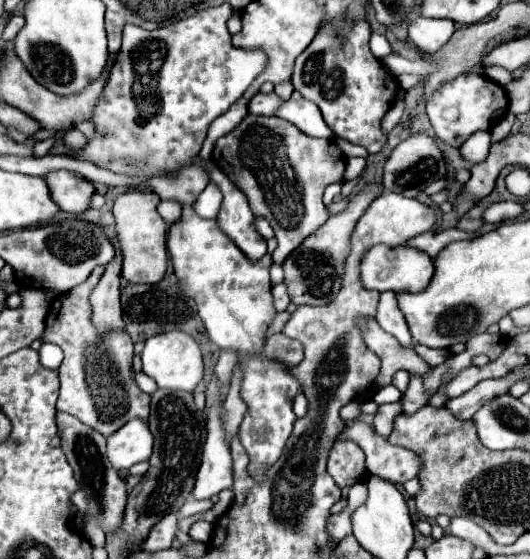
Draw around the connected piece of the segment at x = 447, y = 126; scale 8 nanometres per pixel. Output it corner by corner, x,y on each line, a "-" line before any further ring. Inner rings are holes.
460,75
458,79
442,85
426,105
428,119
434,127
434,133
438,139
442,139
448,145
460,147
466,137
470,137
476,131
492,129
498,119
506,115
508,109
508,97
504,87
500,87
496,81
482,77
482,75

